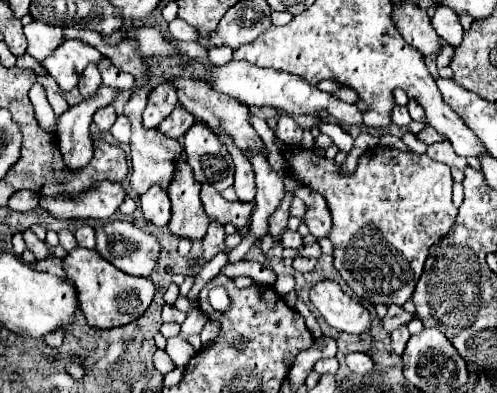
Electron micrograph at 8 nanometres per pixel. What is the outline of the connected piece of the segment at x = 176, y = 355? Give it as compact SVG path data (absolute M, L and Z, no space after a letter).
M179 336L169 338L165 350L167 350L167 354L171 356L171 360L175 362L177 368L185 368L185 364L187 364L187 362L191 360L191 356L195 354L195 350L193 350L185 340L181 340Z

